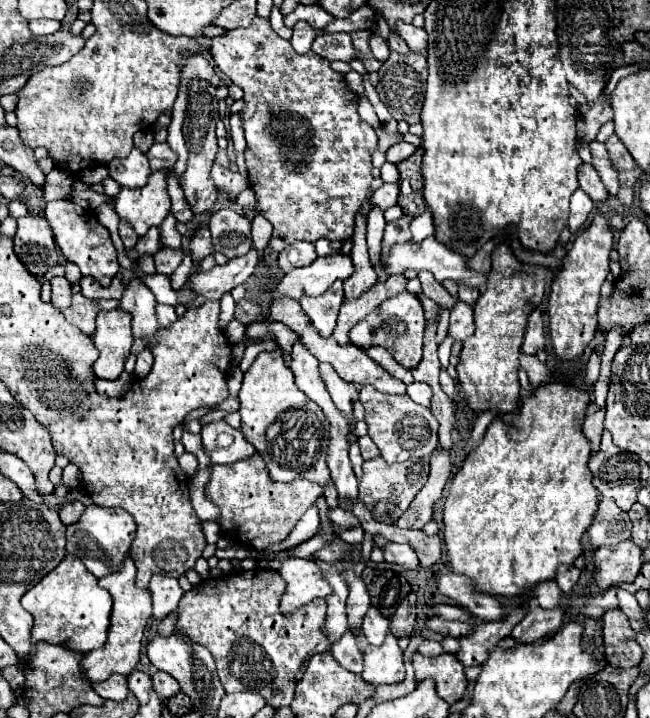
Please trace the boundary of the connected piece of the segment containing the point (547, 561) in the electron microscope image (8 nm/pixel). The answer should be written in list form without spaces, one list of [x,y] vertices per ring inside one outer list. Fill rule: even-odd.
[[[551,380],[539,388],[535,388],[531,392],[531,396],[525,396],[521,402],[519,412],[509,418],[509,420],[501,420],[495,418],[489,426],[487,432],[483,436],[483,440],[479,442],[479,446],[465,458],[463,466],[459,468],[459,472],[455,474],[451,488],[449,488],[449,496],[443,508],[443,522],[445,522],[445,546],[447,546],[447,560],[453,568],[453,572],[457,574],[465,574],[469,578],[475,580],[477,590],[485,592],[485,594],[497,594],[497,596],[505,596],[505,598],[515,598],[521,592],[533,588],[537,582],[543,580],[551,580],[557,574],[557,568],[561,564],[571,566],[573,560],[581,554],[581,536],[587,532],[587,528],[591,526],[597,510],[599,510],[599,492],[593,486],[593,478],[591,478],[591,470],[587,468],[589,456],[591,456],[591,444],[585,438],[581,426],[585,420],[585,412],[587,412],[587,404],[591,402],[591,396],[575,386],[565,384],[563,380]]]

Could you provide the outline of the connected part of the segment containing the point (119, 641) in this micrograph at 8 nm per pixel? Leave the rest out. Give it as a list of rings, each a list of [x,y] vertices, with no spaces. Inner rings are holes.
[[[131,558],[125,560],[123,570],[119,574],[101,578],[99,584],[109,590],[113,596],[113,610],[111,610],[111,624],[109,624],[109,636],[103,648],[97,648],[89,654],[83,656],[81,668],[85,678],[93,682],[103,682],[107,680],[109,674],[123,674],[129,676],[129,672],[137,666],[139,662],[139,652],[141,652],[141,640],[143,640],[143,630],[147,620],[151,618],[151,594],[149,590],[141,590],[135,586],[135,564]]]

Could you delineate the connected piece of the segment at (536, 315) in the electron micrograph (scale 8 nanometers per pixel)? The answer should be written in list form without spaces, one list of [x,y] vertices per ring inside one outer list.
[[[537,308],[531,316],[529,316],[529,324],[527,324],[527,332],[525,332],[525,340],[523,340],[523,352],[525,354],[537,354],[539,350],[543,350],[545,346],[545,328],[543,328],[543,314]]]

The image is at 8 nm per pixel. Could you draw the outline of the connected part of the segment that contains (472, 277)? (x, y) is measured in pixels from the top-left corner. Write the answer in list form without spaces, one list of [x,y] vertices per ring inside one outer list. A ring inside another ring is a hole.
[[[427,236],[423,242],[417,242],[417,244],[415,242],[393,244],[385,256],[381,254],[379,266],[383,270],[387,270],[389,274],[403,274],[405,270],[417,270],[417,272],[429,270],[439,282],[443,282],[443,280],[455,280],[455,282],[465,282],[469,286],[477,286],[477,288],[481,288],[483,282],[485,282],[485,274],[469,270],[467,264],[465,264],[465,258],[461,254],[453,252],[451,248],[447,248],[445,244],[441,244],[435,236]]]

